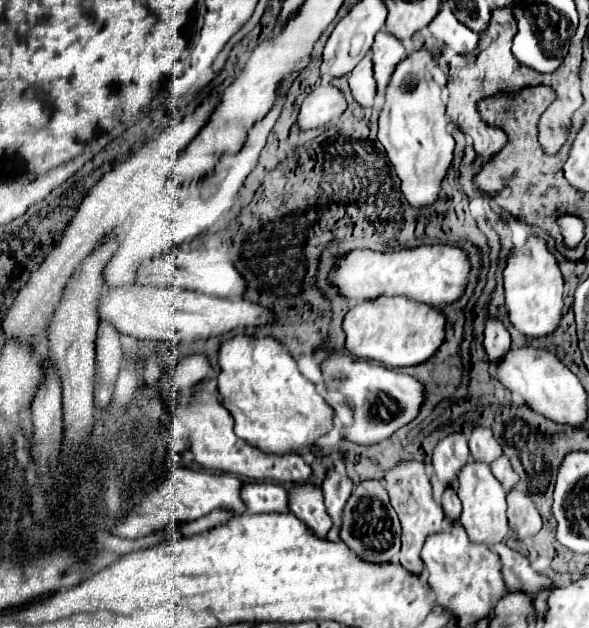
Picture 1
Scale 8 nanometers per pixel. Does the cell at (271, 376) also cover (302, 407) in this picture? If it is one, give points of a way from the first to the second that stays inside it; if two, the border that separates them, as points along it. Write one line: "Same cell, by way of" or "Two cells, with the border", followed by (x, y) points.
Same cell, by way of (285, 393)

